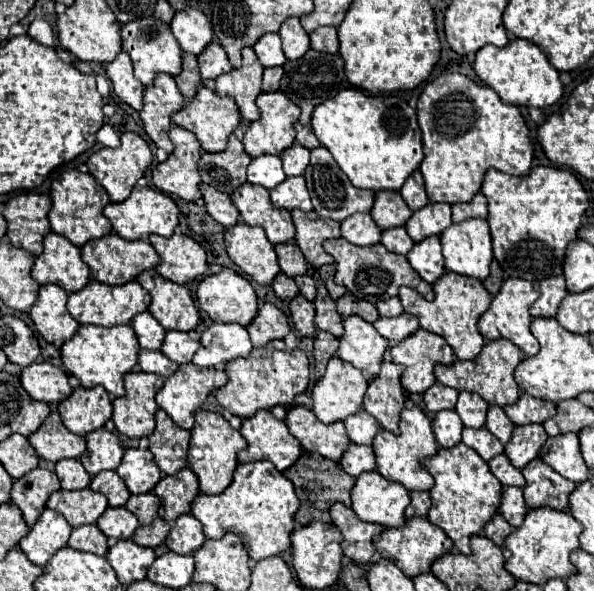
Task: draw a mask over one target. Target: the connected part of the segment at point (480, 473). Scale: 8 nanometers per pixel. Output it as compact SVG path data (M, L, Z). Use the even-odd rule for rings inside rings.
M458 443L450 449L438 449L434 457L428 457L424 461L424 467L436 481L436 485L430 489L432 507L428 513L428 521L440 527L454 541L454 547L460 553L470 555L470 537L478 535L492 519L492 515L498 513L502 485L488 469L488 463L464 443Z

